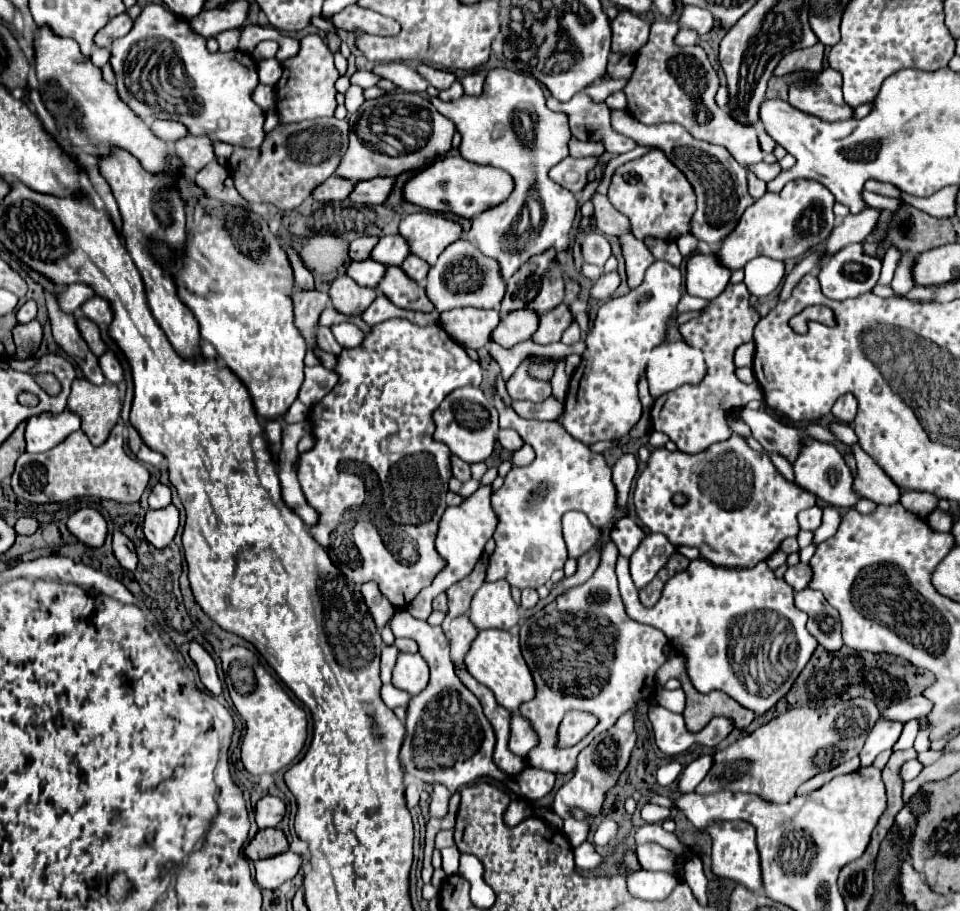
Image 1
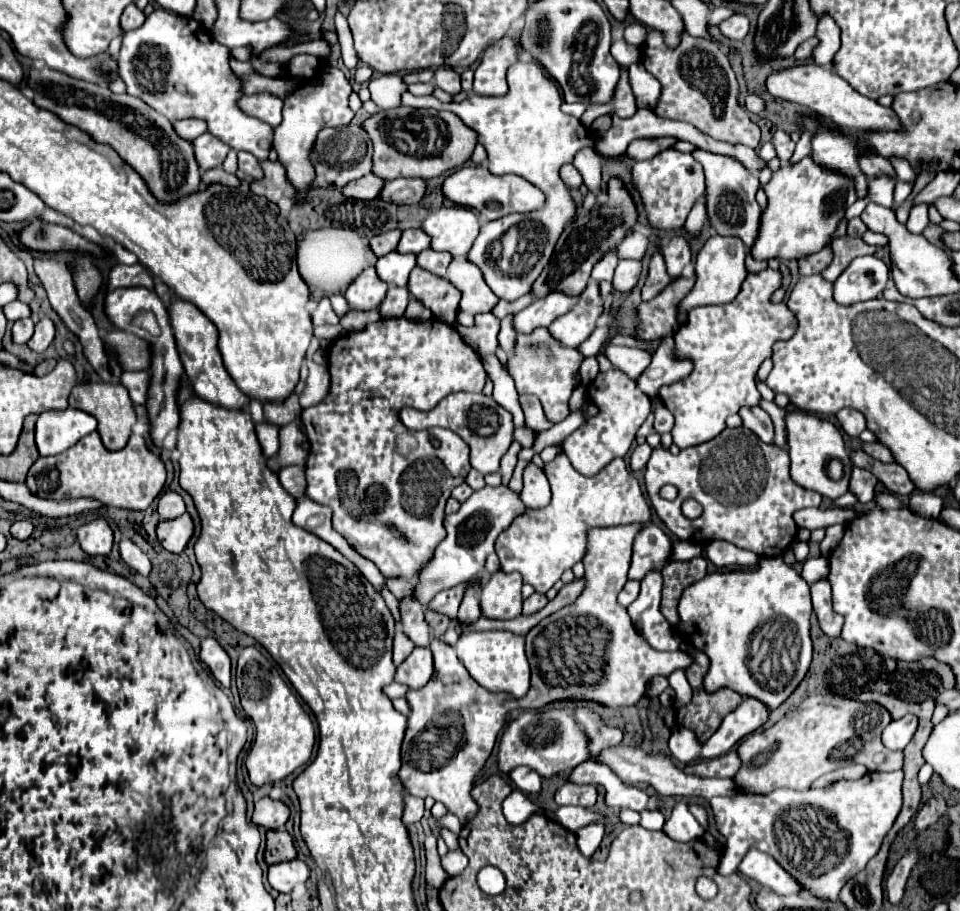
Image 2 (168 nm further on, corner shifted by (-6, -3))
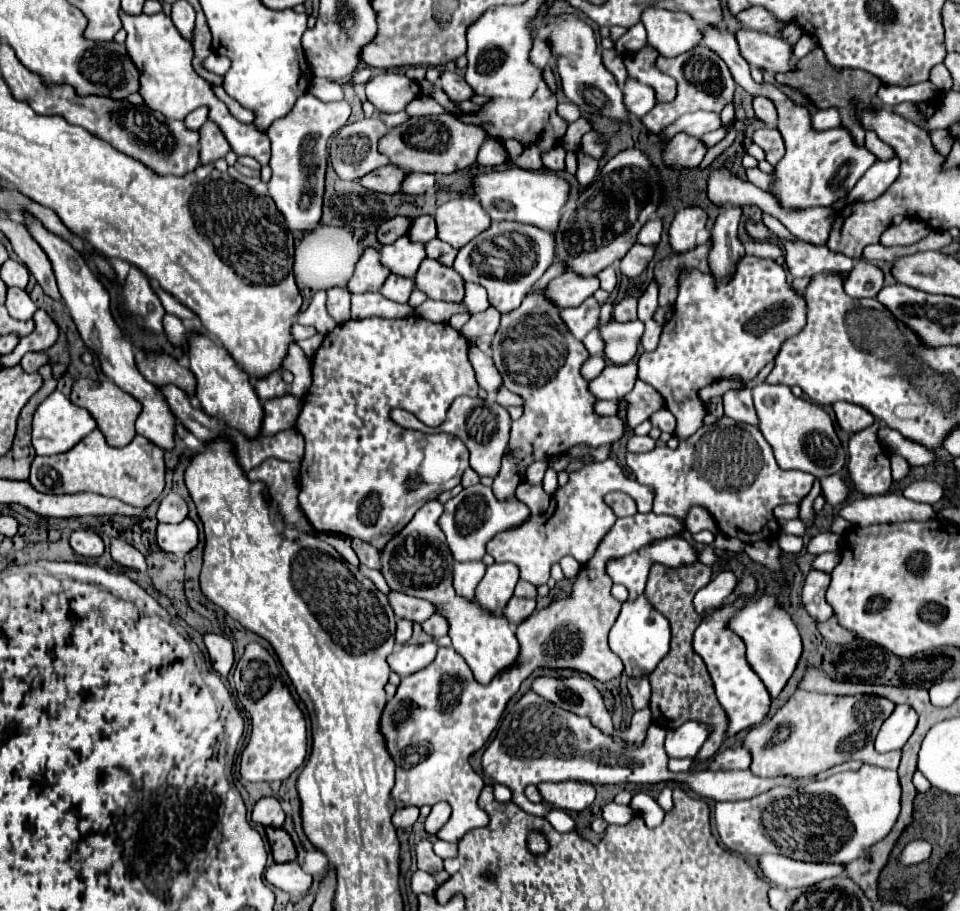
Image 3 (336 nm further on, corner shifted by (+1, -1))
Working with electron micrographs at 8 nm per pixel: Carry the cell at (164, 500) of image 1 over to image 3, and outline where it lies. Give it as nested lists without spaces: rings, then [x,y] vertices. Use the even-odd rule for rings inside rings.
[[[170,492],[168,496],[164,496],[164,500],[160,502],[158,512],[156,512],[158,522],[170,522],[170,524],[178,524],[178,522],[182,522],[186,516],[188,516],[188,506],[186,506],[186,502],[184,502],[178,494],[174,494],[174,492]]]

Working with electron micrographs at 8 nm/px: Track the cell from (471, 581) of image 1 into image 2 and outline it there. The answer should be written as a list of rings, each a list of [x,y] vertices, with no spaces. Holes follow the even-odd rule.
[[[465,584],[449,590],[441,590],[441,594],[433,596],[433,602],[429,602],[427,608],[439,614],[445,614],[449,618],[457,618],[457,608],[459,608],[459,602],[463,600],[463,592],[465,592]]]

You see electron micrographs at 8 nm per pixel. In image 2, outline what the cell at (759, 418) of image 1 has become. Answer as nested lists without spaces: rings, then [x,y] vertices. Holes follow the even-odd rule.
[[[745,406],[739,410],[739,416],[743,420],[743,426],[753,430],[763,442],[773,442],[773,422],[765,410],[761,410],[759,406]]]

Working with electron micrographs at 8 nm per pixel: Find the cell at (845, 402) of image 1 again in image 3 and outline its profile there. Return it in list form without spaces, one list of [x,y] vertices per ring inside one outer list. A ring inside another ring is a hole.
[[[836,402],[834,414],[836,414],[838,426],[848,434],[856,434],[862,428],[868,428],[874,424],[874,416],[870,416],[870,412],[866,412],[860,406],[854,406],[850,402]]]

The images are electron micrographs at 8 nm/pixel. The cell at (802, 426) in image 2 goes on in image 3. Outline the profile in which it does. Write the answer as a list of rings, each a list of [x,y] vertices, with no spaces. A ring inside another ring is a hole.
[[[756,384],[752,388],[754,394],[754,406],[760,418],[760,432],[764,434],[764,438],[770,442],[770,446],[774,448],[774,456],[776,462],[782,470],[802,470],[802,472],[810,472],[812,476],[816,476],[818,480],[824,476],[832,476],[838,474],[844,464],[844,450],[842,444],[834,432],[834,424],[830,420],[830,416],[814,402],[796,398],[788,386],[770,386],[770,384]],[[814,434],[822,434],[830,440],[830,444],[826,444],[826,450],[822,454],[810,454],[808,452],[808,438]]]

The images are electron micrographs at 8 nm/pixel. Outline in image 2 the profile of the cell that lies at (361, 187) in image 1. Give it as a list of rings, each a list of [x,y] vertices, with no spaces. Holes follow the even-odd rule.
[[[397,178],[385,182],[381,198],[393,204],[417,204],[425,196],[425,190],[427,182],[421,178]]]

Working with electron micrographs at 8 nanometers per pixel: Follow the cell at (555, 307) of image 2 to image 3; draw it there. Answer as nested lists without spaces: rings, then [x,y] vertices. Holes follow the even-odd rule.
[[[566,272],[558,278],[554,278],[546,290],[544,296],[548,302],[552,302],[556,308],[574,308],[580,306],[588,296],[592,296],[598,290],[598,278],[590,276],[590,278],[580,278],[574,276],[572,272]]]

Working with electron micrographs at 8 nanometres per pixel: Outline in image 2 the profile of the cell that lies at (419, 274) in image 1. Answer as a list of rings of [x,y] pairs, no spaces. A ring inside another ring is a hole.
[[[423,250],[421,254],[417,254],[417,264],[437,276],[445,276],[447,274],[447,266],[453,262],[451,254],[445,252],[437,252],[437,250]]]

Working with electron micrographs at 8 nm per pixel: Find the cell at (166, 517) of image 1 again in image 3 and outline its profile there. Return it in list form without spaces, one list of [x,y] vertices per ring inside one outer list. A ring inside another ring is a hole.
[[[186,518],[180,524],[158,524],[158,546],[166,552],[190,552],[198,544],[198,528]]]

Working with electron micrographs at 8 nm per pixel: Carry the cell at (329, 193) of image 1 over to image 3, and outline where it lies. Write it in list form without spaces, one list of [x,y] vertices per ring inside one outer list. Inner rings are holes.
[[[382,166],[376,168],[374,172],[366,174],[360,180],[360,186],[364,186],[366,190],[372,192],[380,192],[380,194],[396,194],[400,190],[400,180],[404,178],[404,172],[400,168],[394,166]]]

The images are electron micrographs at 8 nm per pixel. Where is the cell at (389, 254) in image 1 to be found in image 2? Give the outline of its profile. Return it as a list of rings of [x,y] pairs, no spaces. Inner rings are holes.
[[[413,228],[413,230],[405,230],[403,236],[401,236],[401,242],[397,246],[397,252],[413,252],[413,254],[419,254],[421,250],[429,248],[429,234],[425,234],[421,228]]]

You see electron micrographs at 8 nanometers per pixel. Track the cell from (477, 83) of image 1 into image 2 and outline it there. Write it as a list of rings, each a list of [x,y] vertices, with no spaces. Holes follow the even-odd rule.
[[[503,36],[493,42],[481,56],[475,70],[473,92],[483,96],[505,96],[507,94],[507,70],[519,60],[519,42],[511,36]]]

